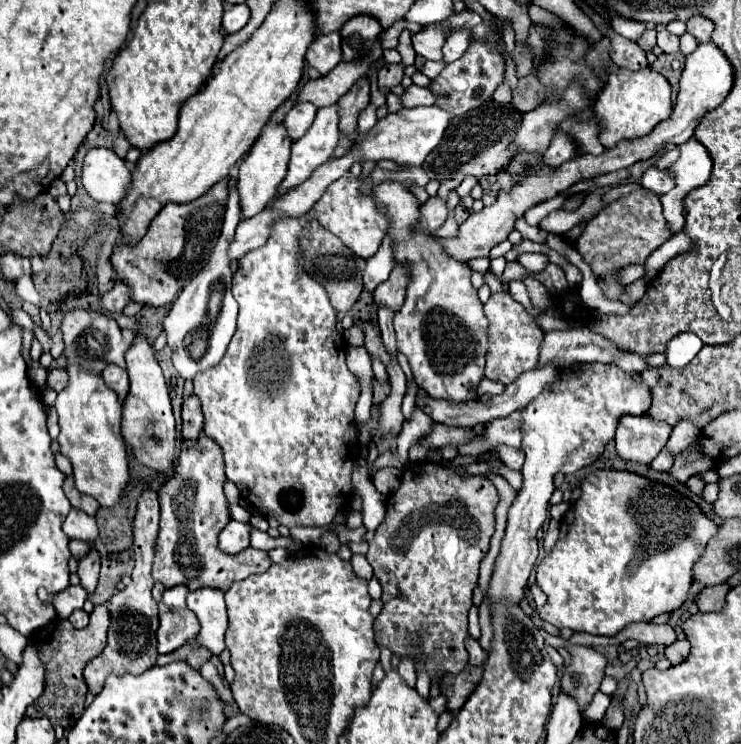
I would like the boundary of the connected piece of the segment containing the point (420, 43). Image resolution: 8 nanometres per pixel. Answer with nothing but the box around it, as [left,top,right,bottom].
[413,24,445,60]

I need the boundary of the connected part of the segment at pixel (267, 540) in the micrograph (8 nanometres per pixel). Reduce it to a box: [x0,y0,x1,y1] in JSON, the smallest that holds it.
[250,526,291,552]

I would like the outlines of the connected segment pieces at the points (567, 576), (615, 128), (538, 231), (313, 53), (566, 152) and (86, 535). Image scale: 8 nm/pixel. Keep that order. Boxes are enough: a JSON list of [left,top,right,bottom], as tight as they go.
[[537,470,719,636],[593,68,673,148],[515,218,546,244],[307,34,341,74],[543,134,577,168],[63,508,99,544]]

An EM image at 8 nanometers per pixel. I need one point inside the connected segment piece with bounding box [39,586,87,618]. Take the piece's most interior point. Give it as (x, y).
(65, 602)

